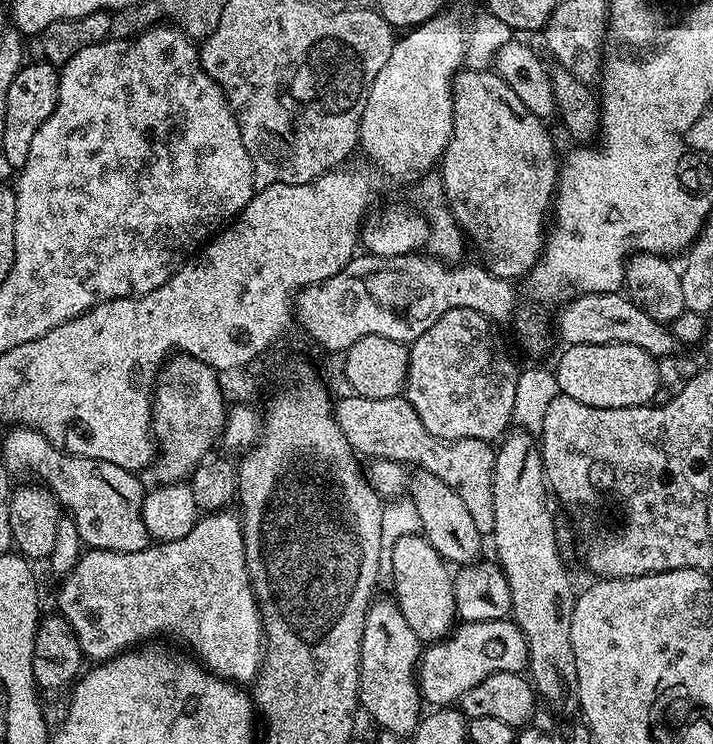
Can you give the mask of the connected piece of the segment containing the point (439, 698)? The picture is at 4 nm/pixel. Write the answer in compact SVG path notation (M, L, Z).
M511 619L461 623L442 640L433 641L421 653L417 684L423 701L433 707L447 707L463 699L465 693L494 673L525 671L528 643Z

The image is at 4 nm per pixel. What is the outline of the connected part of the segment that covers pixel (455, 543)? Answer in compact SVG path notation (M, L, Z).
M423 470L413 471L410 476L410 499L418 510L420 532L449 565L463 566L481 559L482 534L478 526L474 526L474 518L470 518L466 502L462 502L462 498L458 498L458 494L442 482L442 478Z

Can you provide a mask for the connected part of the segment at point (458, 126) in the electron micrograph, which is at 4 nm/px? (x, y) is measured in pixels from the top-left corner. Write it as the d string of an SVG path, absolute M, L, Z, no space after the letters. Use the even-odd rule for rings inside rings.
M473 68L457 72L452 80L452 133L450 142L446 146L444 155L438 164L438 175L444 187L444 197L448 203L448 208L454 214L456 225L464 233L467 243L476 247L476 252L481 256L483 267L495 276L500 276L504 280L513 282L519 281L518 278L527 277L532 271L532 267L540 260L540 254L544 250L546 243L546 224L544 228L544 215L549 215L550 205L554 200L556 182L558 179L558 156L556 160L556 148L552 145L552 136L544 129L545 121L536 117L526 108L525 103L514 94L514 90L507 85L507 82L495 70L479 72Z

